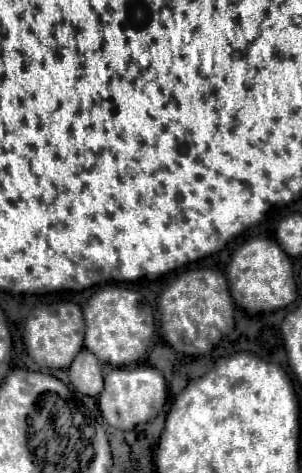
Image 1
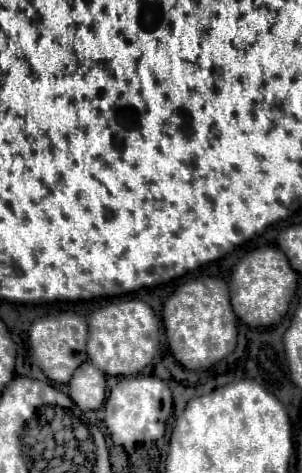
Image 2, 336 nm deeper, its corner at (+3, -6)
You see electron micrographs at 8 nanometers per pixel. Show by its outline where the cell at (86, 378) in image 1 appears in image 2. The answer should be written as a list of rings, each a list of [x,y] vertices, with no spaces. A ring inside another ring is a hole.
[[[84,362],[76,370],[68,386],[70,398],[80,410],[96,410],[106,398],[106,376],[90,362]]]

